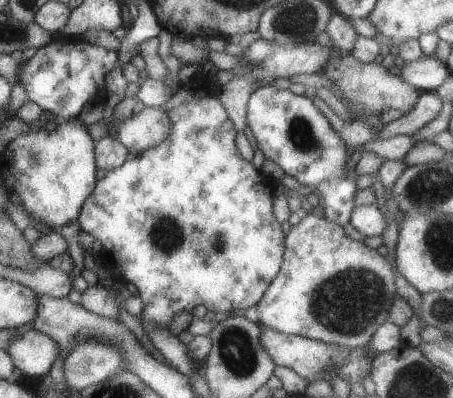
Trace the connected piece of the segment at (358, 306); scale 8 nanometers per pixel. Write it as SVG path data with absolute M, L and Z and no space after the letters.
M306 215L298 223L298 226L291 226L290 232L285 236L285 251L280 272L278 272L276 278L272 280L270 288L266 289L266 294L262 296L260 302L256 305L256 310L258 310L259 314L258 323L262 324L262 326L268 326L268 328L274 328L274 330L278 330L278 332L304 336L325 342L326 344L331 344L332 346L338 346L338 348L362 348L370 344L370 340L372 340L372 336L374 336L374 332L376 332L376 328L382 326L384 322L388 322L390 310L392 310L392 304L394 304L394 298L396 298L397 295L394 264L390 264L388 260L385 260L377 249L370 248L370 246L363 242L353 240L346 234L343 226L331 223L327 218Z

